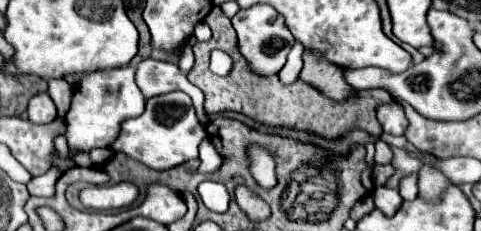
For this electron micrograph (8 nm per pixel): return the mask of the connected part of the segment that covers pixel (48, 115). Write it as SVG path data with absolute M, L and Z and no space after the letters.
M40 93L30 99L28 119L34 123L50 123L56 119L56 105L48 93Z

